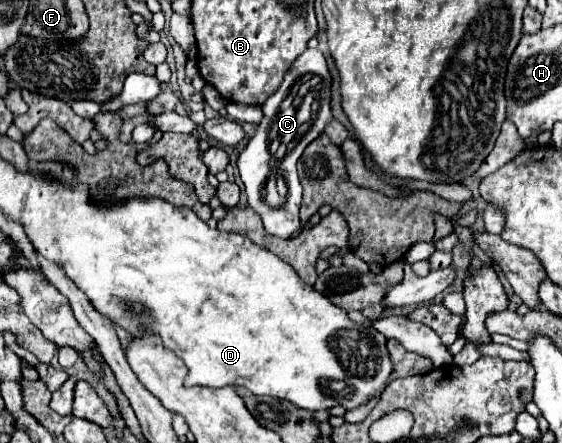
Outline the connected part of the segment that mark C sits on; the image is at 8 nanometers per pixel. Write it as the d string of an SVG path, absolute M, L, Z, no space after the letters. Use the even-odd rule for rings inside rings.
M319 48L305 50L285 74L285 80L279 86L277 94L273 94L269 102L265 102L265 118L261 120L257 134L239 154L237 168L245 184L249 208L253 208L261 216L263 226L271 236L287 240L305 228L305 224L299 220L301 184L297 176L297 160L301 158L307 144L311 144L333 120L331 82L333 78L323 52ZM277 182L285 184L285 198L279 198L281 188L277 188Z

